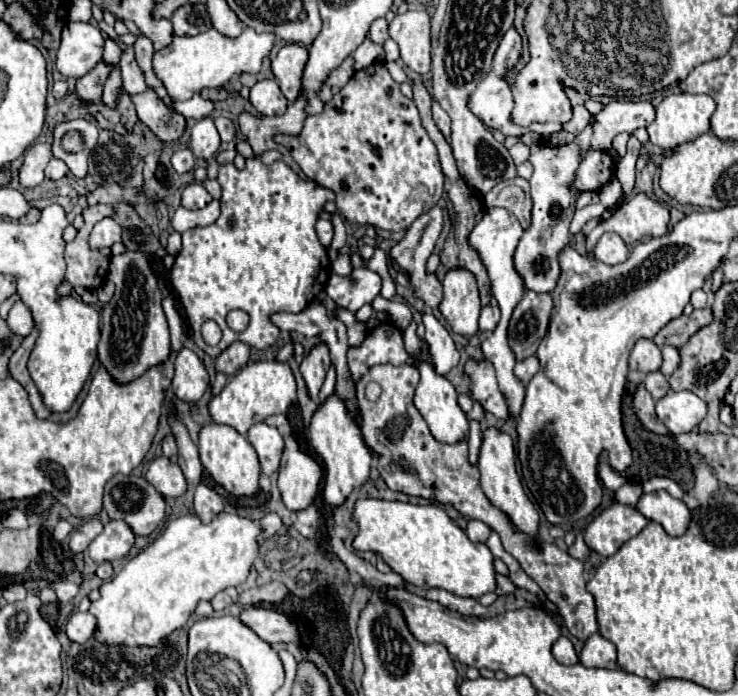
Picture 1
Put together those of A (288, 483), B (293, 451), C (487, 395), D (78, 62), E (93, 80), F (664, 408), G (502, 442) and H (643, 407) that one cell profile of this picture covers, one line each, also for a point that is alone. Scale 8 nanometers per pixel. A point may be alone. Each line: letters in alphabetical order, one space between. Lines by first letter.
A B
C
D
E
F
G
H

